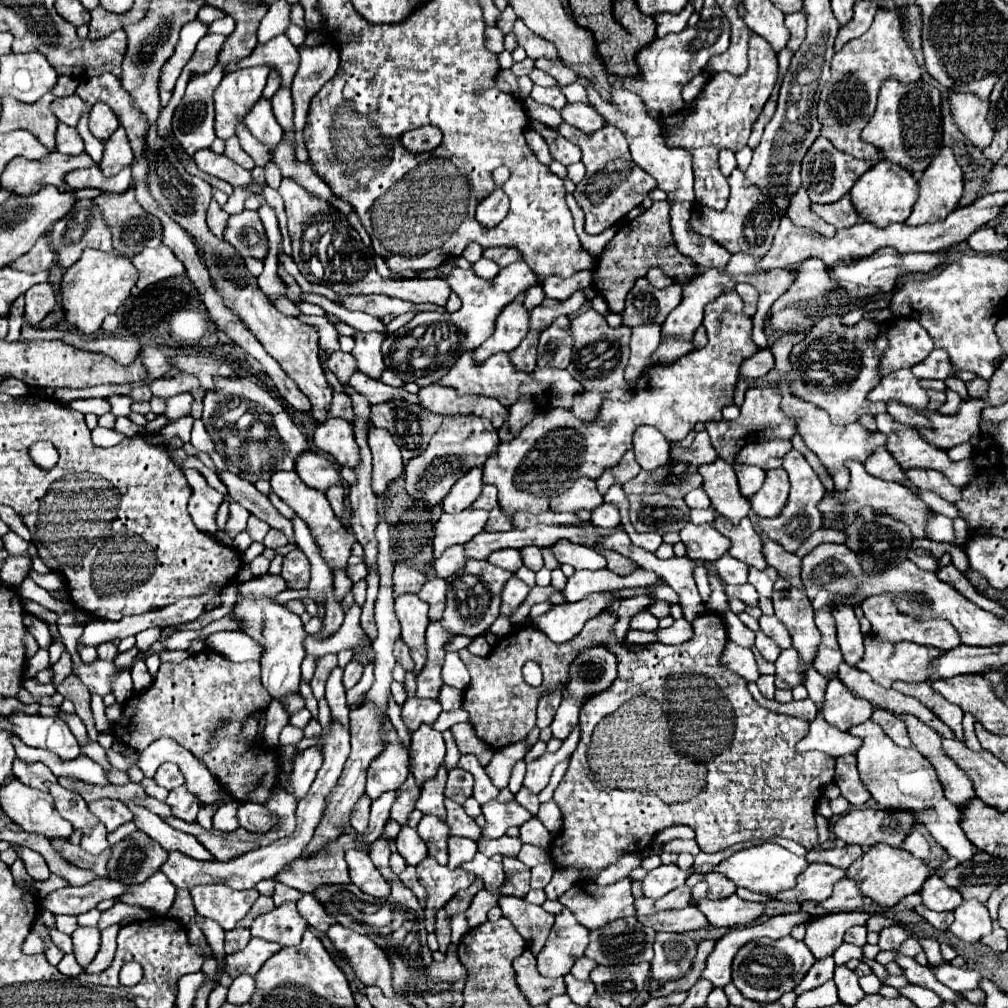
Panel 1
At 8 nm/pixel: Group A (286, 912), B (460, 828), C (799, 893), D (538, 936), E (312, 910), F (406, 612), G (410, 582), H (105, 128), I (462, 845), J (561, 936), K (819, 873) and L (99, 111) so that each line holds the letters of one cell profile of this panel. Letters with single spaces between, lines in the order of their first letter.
A
B
C K
D
E
F
G
H L
I
J

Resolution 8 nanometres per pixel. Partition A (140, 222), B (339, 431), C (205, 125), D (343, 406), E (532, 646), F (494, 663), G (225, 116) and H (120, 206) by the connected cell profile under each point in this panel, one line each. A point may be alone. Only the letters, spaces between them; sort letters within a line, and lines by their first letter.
A H
B
C
D
E F
G

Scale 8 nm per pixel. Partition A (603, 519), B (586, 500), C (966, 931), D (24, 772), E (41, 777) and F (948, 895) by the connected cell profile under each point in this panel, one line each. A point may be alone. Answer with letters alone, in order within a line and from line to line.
A
B
C
D E
F

